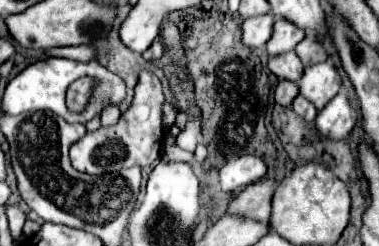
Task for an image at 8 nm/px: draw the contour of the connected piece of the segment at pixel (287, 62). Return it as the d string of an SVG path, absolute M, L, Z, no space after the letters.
M285 52L285 54L277 54L269 58L269 70L277 76L277 78L285 78L285 80L293 80L299 82L301 74L303 74L303 62L299 60L297 52Z

